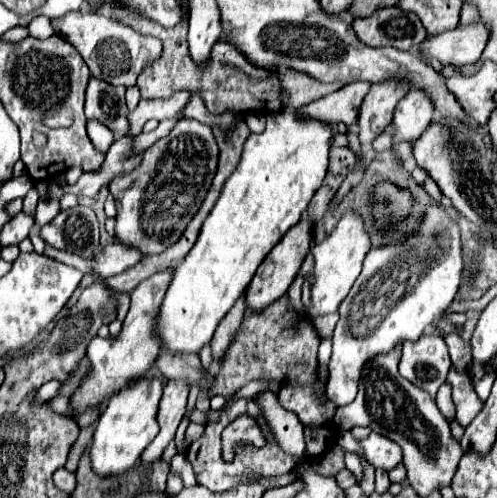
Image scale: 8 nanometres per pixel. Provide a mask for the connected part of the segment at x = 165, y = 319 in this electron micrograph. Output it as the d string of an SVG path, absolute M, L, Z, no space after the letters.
M286 109L278 111L276 115L268 115L264 133L252 133L246 139L242 159L236 171L224 183L220 199L206 217L192 251L180 263L174 265L172 281L154 321L154 333L160 339L162 351L174 355L200 353L200 349L206 343L210 343L218 323L244 293L252 275L256 273L256 267L270 253L270 249L284 237L284 233L300 221L314 191L322 185L322 179L328 169L328 149L332 135L334 131L330 129L330 125L322 125L320 121L300 121L294 115L294 111Z

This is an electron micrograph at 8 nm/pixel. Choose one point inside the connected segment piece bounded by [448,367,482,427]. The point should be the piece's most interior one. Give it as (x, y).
(467, 403)

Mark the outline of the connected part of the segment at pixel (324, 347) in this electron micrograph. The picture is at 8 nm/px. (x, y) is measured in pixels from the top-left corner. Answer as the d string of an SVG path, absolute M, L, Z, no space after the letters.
M322 339L322 343L320 343L318 349L318 361L320 361L320 369L328 369L328 361L330 361L330 351L332 351L332 347L330 347L330 341Z

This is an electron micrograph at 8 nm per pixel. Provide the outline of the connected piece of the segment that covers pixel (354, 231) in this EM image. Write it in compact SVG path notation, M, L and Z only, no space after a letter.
M352 211L344 213L338 221L336 229L318 245L312 247L314 253L314 283L310 287L310 307L306 309L310 319L316 319L318 315L330 315L338 311L340 301L344 295L348 295L352 283L356 281L356 275L360 275L360 267L364 261L364 255L370 251L370 237L366 233L366 227L360 217L356 217Z

